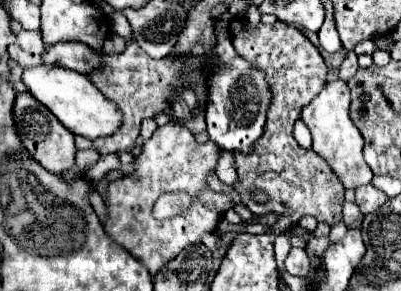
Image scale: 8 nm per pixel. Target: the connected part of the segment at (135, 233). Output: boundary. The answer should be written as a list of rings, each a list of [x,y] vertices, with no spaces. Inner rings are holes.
[[[168,123],[158,127],[156,133],[142,145],[142,153],[136,159],[136,171],[112,181],[108,187],[108,219],[104,223],[106,233],[128,253],[138,257],[150,275],[172,261],[184,247],[200,243],[200,235],[212,233],[220,221],[220,213],[198,203],[198,191],[206,187],[206,177],[214,171],[220,157],[218,145],[214,141],[198,143],[194,135],[178,123]],[[184,189],[194,197],[190,211],[184,211],[172,219],[154,219],[152,207],[160,193]]]

